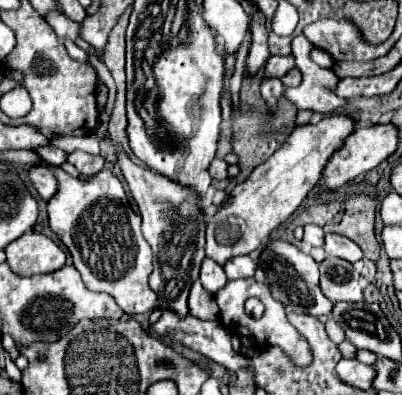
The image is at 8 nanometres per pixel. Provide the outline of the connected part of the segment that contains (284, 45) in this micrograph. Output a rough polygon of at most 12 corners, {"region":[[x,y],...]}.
{"region":[[296,33],[290,37],[268,37],[270,53],[272,55],[288,55],[290,41]]}

